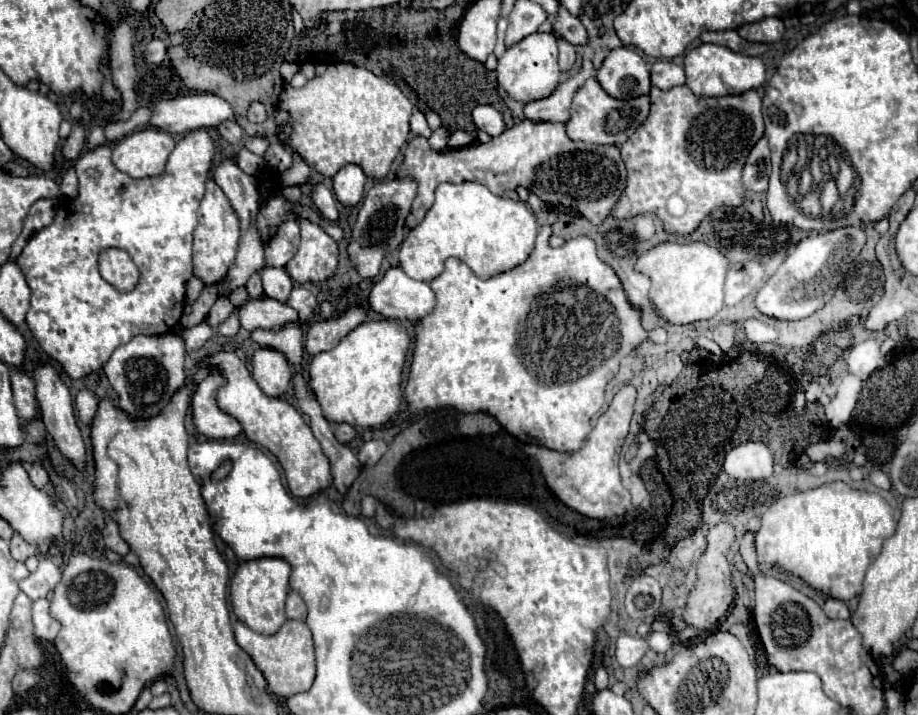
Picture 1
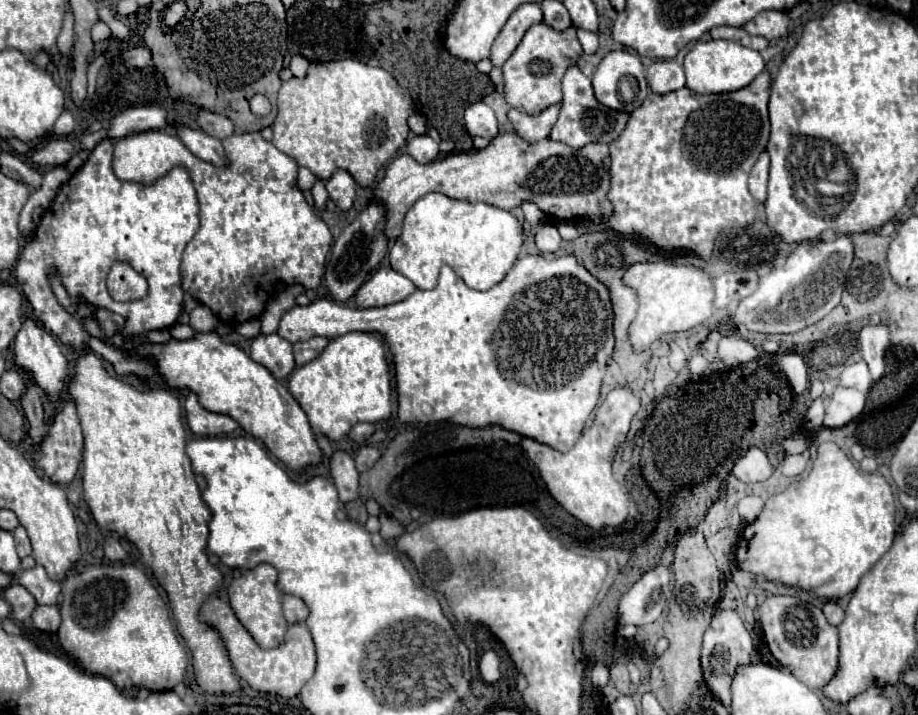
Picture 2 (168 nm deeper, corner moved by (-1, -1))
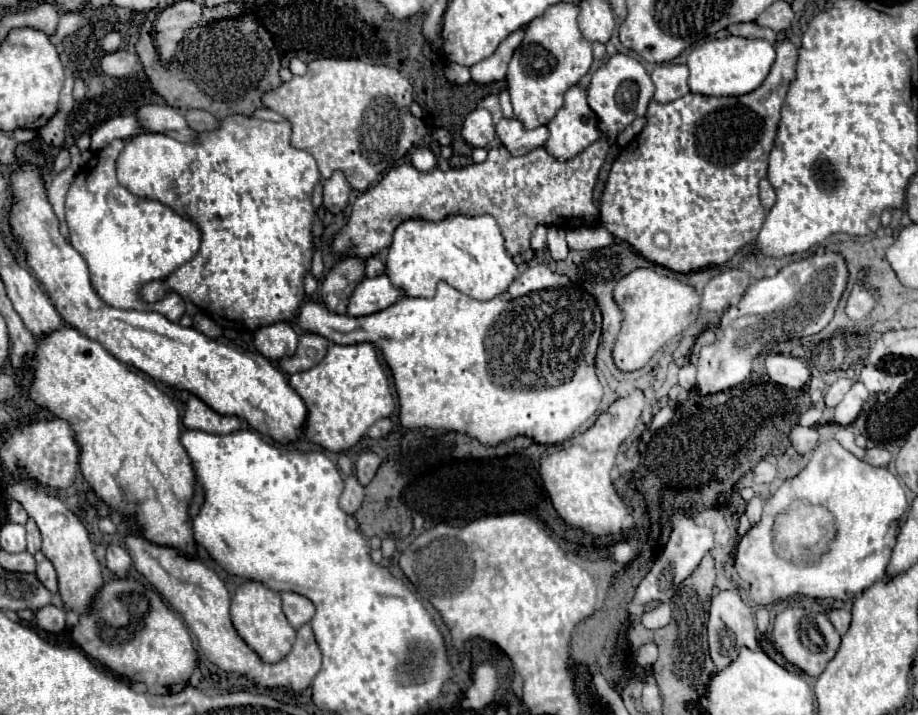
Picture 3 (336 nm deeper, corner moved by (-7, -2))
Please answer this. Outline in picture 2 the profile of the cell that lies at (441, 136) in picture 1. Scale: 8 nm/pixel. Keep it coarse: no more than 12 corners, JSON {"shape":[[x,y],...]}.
{"shape":[[416,135],[408,153],[416,161],[434,161],[438,141],[430,135]]}

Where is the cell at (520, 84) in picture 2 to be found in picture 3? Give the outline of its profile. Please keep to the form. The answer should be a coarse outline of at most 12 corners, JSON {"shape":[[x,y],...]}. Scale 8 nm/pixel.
{"shape":[[580,6],[530,22],[506,78],[514,118],[548,124],[592,66]]}

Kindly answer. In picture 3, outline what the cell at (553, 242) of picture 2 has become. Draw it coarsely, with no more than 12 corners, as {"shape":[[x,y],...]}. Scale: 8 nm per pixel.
{"shape":[[548,228],[548,250],[552,260],[564,260],[568,246],[564,230]]}

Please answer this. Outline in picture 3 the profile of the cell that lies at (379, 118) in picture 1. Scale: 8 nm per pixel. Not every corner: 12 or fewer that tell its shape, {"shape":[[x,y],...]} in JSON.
{"shape":[[320,58],[262,96],[364,192],[428,132],[396,68]]}

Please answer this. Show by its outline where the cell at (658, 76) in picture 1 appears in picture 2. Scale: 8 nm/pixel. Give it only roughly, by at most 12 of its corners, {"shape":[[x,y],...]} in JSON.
{"shape":[[674,59],[648,67],[654,93],[684,87],[684,69]]}

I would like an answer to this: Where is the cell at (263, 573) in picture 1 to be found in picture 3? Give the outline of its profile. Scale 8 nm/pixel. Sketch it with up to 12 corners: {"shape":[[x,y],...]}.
{"shape":[[244,582],[230,616],[268,664],[290,652],[296,630],[278,592]]}

